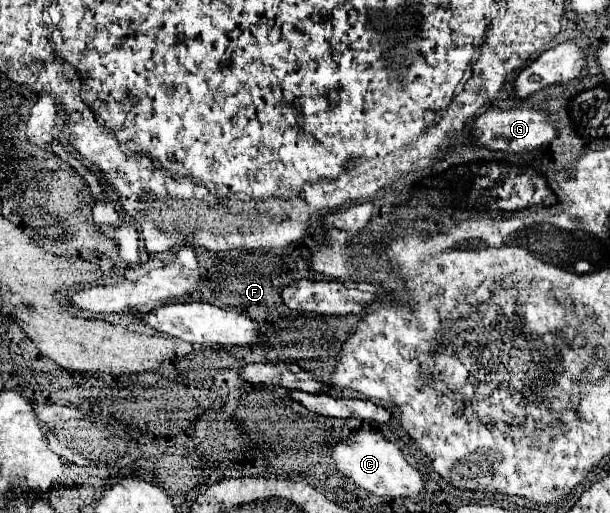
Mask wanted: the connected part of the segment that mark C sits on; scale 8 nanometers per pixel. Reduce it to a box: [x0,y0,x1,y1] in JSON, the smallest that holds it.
[332,431,424,497]

